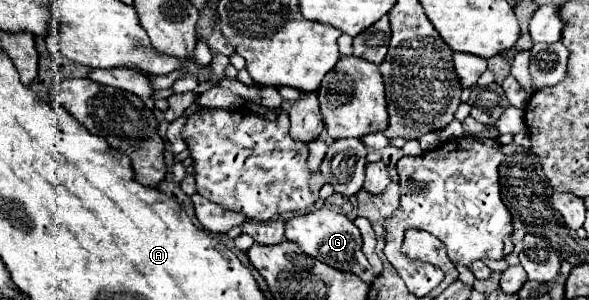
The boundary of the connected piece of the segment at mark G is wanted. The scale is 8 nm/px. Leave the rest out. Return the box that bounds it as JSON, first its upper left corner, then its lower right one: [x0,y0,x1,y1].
[285,209,373,283]

